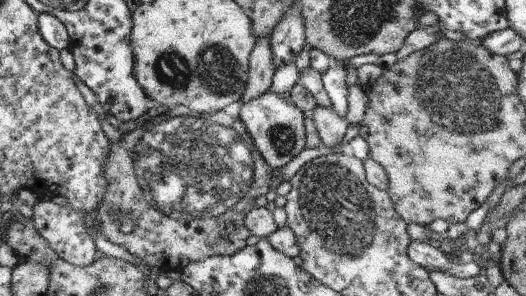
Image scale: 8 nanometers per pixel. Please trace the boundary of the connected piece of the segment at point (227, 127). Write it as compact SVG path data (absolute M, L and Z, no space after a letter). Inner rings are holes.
M174 106L166 114L153 117L145 124L139 124L139 128L121 134L117 145L110 144L102 172L107 188L96 207L98 228L103 238L123 246L129 254L157 266L165 274L170 270L180 272L190 262L213 255L230 255L245 246L249 234L243 224L244 214L253 208L257 196L269 190L271 172L238 118L222 110L210 115L197 115L187 106ZM112 210L128 213L134 223L131 232L119 230Z

